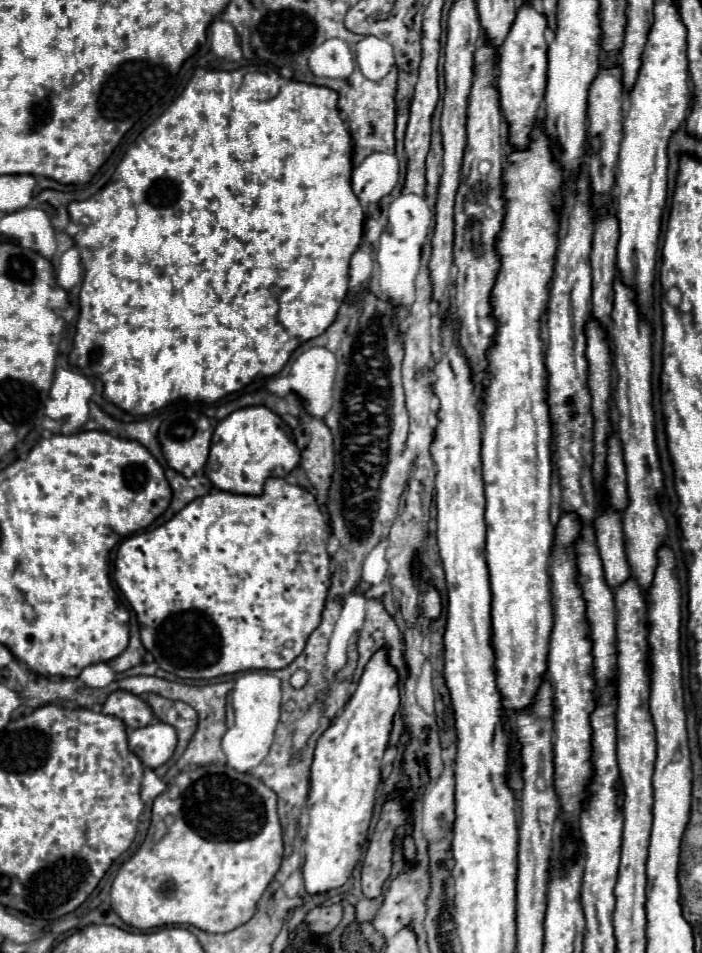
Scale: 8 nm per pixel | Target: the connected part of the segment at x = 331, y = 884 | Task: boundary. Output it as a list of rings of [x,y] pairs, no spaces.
[[[385,649],[377,651],[357,685],[347,707],[319,737],[311,765],[311,791],[307,797],[307,831],[303,881],[309,895],[343,887],[359,861],[361,847],[373,815],[375,795],[381,783],[379,763],[387,749],[393,715],[399,709],[397,673],[387,661]]]

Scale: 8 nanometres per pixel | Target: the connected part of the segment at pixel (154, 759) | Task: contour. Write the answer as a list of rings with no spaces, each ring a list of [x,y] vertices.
[[[161,721],[129,731],[127,735],[129,749],[141,759],[141,763],[149,769],[155,769],[167,763],[177,745],[177,733],[171,725]]]

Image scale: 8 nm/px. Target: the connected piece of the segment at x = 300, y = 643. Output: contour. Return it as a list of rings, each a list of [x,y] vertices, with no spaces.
[[[271,477],[265,481],[265,493],[251,497],[251,495],[237,495],[213,489],[205,497],[197,497],[185,509],[181,509],[171,521],[165,525],[143,531],[127,537],[115,555],[115,583],[133,607],[137,621],[141,625],[141,641],[143,647],[155,657],[155,663],[177,677],[183,679],[211,679],[219,675],[231,675],[237,671],[251,671],[251,669],[283,669],[293,663],[293,659],[303,651],[309,633],[319,625],[325,597],[329,591],[329,521],[321,515],[317,499],[303,487],[289,485],[285,479]]]

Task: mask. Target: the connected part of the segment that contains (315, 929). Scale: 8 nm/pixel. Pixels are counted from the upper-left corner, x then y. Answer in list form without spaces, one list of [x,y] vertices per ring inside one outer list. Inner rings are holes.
[[[341,903],[337,905],[327,905],[327,907],[315,907],[307,913],[305,921],[309,925],[311,935],[323,935],[323,933],[331,933],[337,923],[343,917],[343,907]]]

